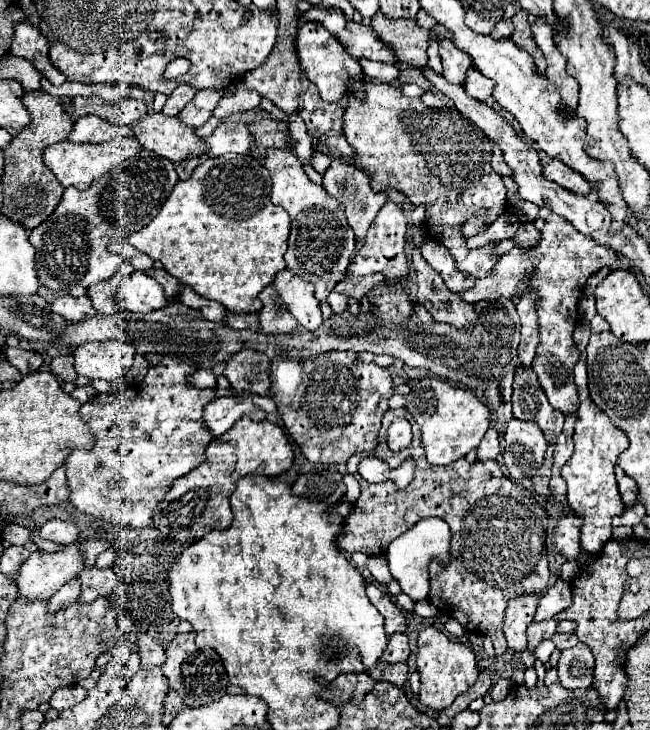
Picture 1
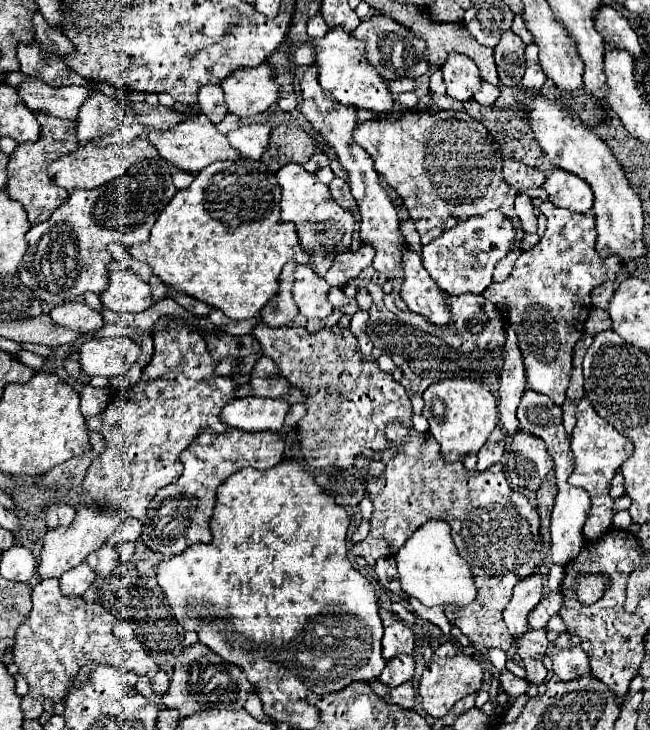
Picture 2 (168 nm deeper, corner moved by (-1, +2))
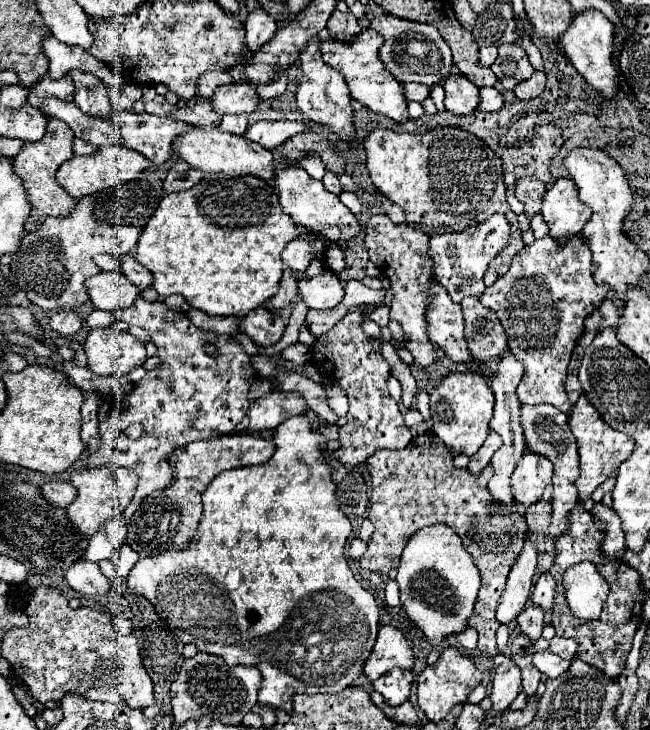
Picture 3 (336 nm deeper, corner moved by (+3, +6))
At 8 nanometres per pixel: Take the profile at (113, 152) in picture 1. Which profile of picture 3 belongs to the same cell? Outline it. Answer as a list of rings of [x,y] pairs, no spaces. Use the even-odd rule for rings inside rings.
[[[106,147],[102,151],[96,151],[94,155],[88,157],[74,157],[70,161],[66,161],[58,173],[56,173],[56,181],[66,189],[66,193],[74,199],[82,199],[86,195],[98,193],[98,191],[106,191],[106,189],[114,189],[118,185],[124,185],[128,181],[134,181],[136,175],[144,169],[150,167],[150,161],[144,155],[138,155],[138,151],[130,151],[128,147]]]

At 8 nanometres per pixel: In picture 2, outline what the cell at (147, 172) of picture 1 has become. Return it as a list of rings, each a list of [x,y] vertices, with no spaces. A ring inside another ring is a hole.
[[[142,159],[134,163],[124,175],[112,179],[98,189],[74,189],[70,191],[68,199],[52,213],[52,217],[40,225],[34,225],[26,239],[28,239],[28,253],[26,253],[26,267],[18,273],[20,281],[30,287],[42,301],[48,303],[62,303],[74,301],[78,295],[86,291],[102,293],[108,287],[108,263],[112,261],[112,253],[108,251],[108,243],[122,241],[126,247],[148,241],[152,223],[158,219],[162,209],[174,197],[176,187],[170,175],[170,163],[164,159]]]

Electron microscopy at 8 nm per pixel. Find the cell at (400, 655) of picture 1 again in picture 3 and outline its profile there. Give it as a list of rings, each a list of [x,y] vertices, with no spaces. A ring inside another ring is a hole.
[[[390,671],[374,681],[374,691],[378,691],[386,705],[398,707],[410,699],[410,685],[412,685],[412,671]]]

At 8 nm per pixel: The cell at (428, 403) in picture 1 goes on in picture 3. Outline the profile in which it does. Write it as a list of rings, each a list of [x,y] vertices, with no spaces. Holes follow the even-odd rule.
[[[476,371],[450,373],[440,381],[440,385],[430,395],[430,413],[432,413],[432,431],[444,441],[444,445],[454,453],[474,455],[486,435],[490,433],[490,419],[494,409],[494,393],[486,379]]]

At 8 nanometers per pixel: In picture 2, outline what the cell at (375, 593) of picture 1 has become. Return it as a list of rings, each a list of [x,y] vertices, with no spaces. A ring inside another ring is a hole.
[[[380,609],[380,617],[384,623],[384,639],[382,639],[382,655],[384,659],[392,659],[396,653],[412,653],[414,633],[402,621],[396,619],[394,613]]]

